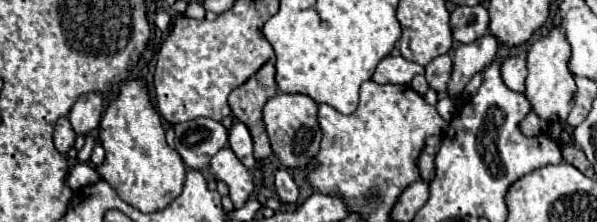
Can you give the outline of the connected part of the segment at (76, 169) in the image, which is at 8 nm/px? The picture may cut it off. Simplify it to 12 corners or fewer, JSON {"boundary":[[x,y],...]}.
{"boundary":[[75,164],[69,172],[69,188],[95,184],[99,174],[89,164]]}

